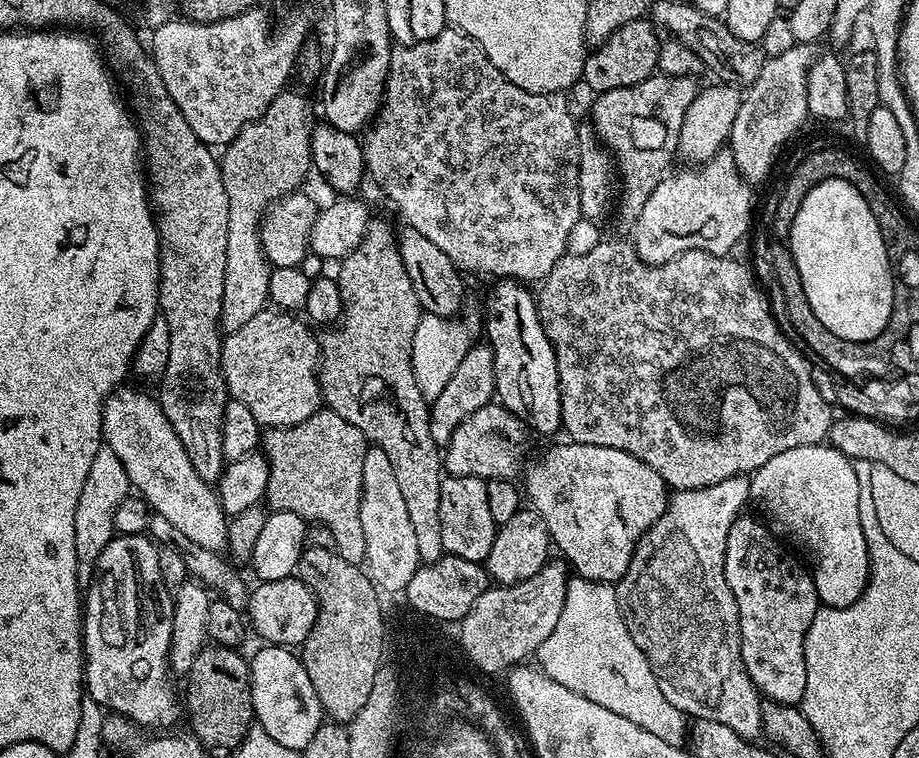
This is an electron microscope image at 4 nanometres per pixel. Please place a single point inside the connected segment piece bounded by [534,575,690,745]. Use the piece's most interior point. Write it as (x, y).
(590, 652)

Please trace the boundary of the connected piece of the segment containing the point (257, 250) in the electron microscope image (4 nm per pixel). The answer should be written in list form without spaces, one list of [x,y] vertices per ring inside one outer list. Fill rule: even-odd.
[[[285,90],[276,95],[274,102],[265,110],[263,116],[250,122],[226,145],[223,149],[224,157],[222,155],[219,157],[222,186],[226,186],[226,202],[230,202],[230,226],[226,234],[226,278],[222,286],[222,314],[220,315],[220,327],[225,333],[246,326],[246,322],[250,322],[254,314],[265,311],[269,303],[270,265],[260,245],[260,221],[263,220],[270,204],[297,191],[303,185],[300,183],[307,178],[308,172],[310,176],[312,168],[310,138],[313,127],[312,108],[308,105],[307,98],[300,92]]]

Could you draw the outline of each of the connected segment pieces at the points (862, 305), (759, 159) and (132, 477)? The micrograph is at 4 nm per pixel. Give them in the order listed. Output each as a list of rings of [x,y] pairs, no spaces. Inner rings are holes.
[[[831,177],[814,185],[802,199],[798,214],[794,214],[786,243],[792,249],[792,257],[798,266],[802,290],[806,290],[806,302],[810,302],[810,310],[818,314],[818,322],[822,322],[830,334],[852,342],[875,341],[876,336],[885,335],[892,317],[897,281],[892,275],[892,264],[888,260],[887,247],[883,244],[882,230],[878,228],[866,200],[850,181]]]
[[[796,43],[778,57],[767,57],[762,74],[747,85],[726,144],[738,170],[749,184],[756,186],[759,180],[767,178],[780,147],[803,126],[804,120],[809,119],[806,102],[808,71],[817,55],[817,45]]]
[[[117,387],[104,400],[100,431],[106,447],[118,454],[129,485],[153,513],[166,518],[175,529],[182,530],[187,538],[206,546],[207,550],[223,553],[228,548],[229,517],[220,506],[217,489],[209,481],[198,478],[198,470],[190,466],[186,446],[174,434],[174,426],[170,426],[159,399],[151,400],[136,388]]]

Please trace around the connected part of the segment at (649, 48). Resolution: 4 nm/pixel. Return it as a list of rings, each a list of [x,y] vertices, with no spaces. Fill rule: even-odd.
[[[641,18],[626,22],[626,26],[614,30],[602,46],[591,49],[585,55],[582,84],[585,84],[592,94],[599,94],[606,90],[618,90],[622,86],[634,86],[634,82],[650,78],[657,71],[656,63],[661,43],[658,29],[651,19]]]

